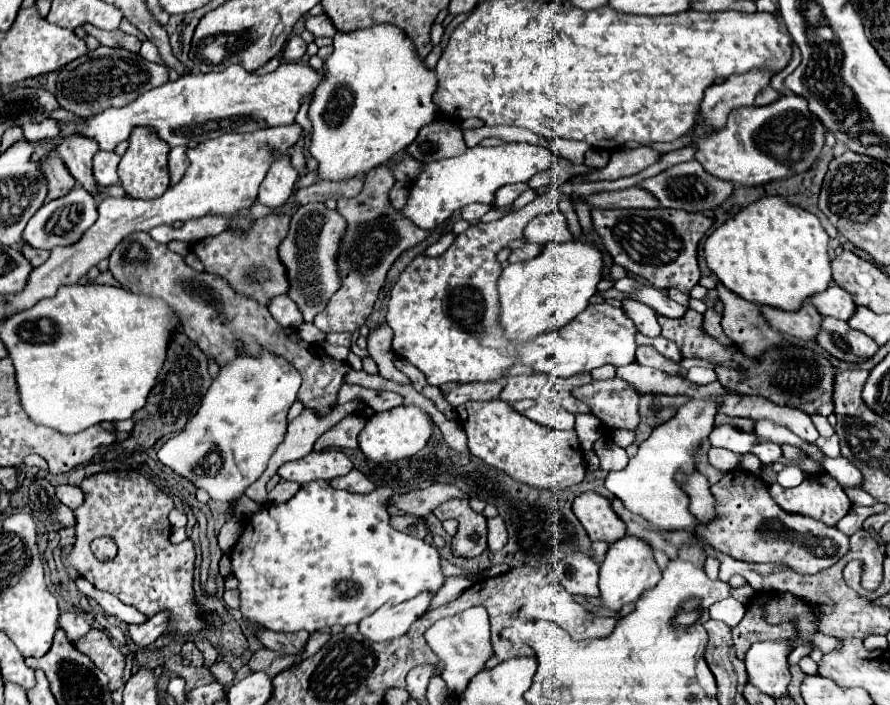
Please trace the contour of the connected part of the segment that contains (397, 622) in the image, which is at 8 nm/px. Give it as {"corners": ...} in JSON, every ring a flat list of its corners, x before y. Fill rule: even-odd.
{"corners":[[424,591,402,605,384,605,358,623,360,633,370,641,392,641,404,635,410,625,428,611,432,597,434,593]]}

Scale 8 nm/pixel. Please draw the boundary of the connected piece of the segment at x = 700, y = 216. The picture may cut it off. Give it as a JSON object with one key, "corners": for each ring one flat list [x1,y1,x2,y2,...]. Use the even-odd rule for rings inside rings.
{"corners":[[592,209,592,223,606,251,612,255,614,263,622,265,636,277,644,277,650,285,658,289,676,287,690,293,700,279,700,269,696,261,696,247,702,235,712,225,704,213,688,213,682,209]]}

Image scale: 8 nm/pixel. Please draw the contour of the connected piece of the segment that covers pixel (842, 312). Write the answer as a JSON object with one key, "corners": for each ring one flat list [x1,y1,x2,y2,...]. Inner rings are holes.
{"corners":[[834,281,828,285,828,289,814,293,808,301,818,309,818,313,830,315,830,317,836,317,842,321,846,321,856,309,852,297,844,289,840,289]]}

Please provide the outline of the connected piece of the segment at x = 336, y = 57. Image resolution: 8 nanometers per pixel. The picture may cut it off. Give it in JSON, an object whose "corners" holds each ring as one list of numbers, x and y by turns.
{"corners":[[392,25,364,31,336,33,334,53,328,57,326,81,310,101,310,155,318,161,318,181,344,181,366,175,394,153,404,151,418,131,434,119,434,71,416,57,408,37]]}

